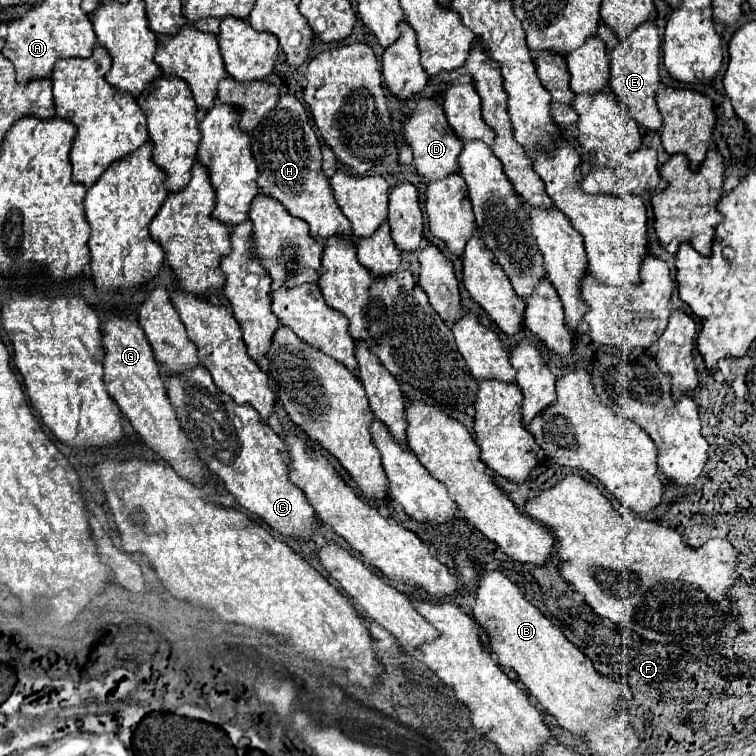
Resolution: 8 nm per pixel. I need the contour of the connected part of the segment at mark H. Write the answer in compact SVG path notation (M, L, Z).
M283 95L277 107L271 109L269 115L251 133L251 153L259 169L257 183L261 193L277 199L293 217L303 219L309 225L311 237L325 241L333 235L339 235L345 241L355 241L351 223L341 213L329 179L321 169L319 139L309 123L307 109L293 95Z

